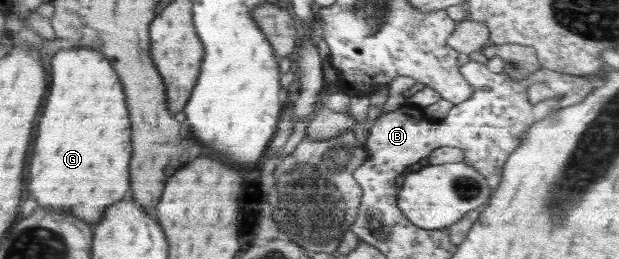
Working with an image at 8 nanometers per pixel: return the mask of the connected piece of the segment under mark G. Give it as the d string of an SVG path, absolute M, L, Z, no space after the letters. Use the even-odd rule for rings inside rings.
M91 48L61 49L51 58L51 82L47 103L37 124L37 136L29 160L27 192L41 208L55 208L75 214L83 222L94 226L103 218L105 210L121 202L129 192L129 158L131 158L131 126L126 108L125 92L117 72L109 60Z

